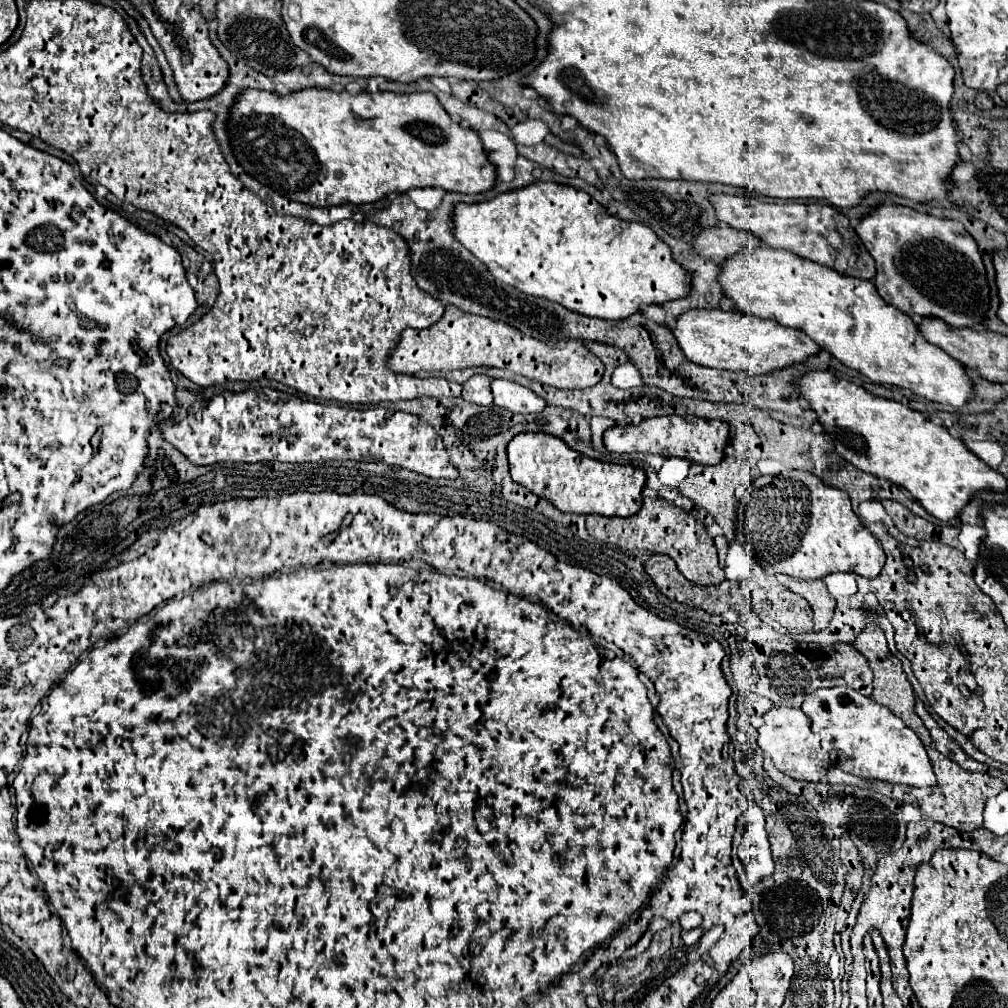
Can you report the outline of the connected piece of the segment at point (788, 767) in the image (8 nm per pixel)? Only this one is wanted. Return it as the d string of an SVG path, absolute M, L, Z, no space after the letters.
M771 708L763 714L763 724L757 728L759 748L773 760L773 764L787 776L803 782L819 782L831 766L829 754L821 748L819 736L811 732L811 720L801 708Z

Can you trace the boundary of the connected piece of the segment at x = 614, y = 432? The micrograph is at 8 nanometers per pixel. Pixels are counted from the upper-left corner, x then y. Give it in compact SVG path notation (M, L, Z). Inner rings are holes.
M655 416L645 418L641 424L613 426L603 434L603 444L609 452L649 452L665 458L679 456L695 464L719 464L723 448L729 442L729 424L723 420L703 420L693 416Z

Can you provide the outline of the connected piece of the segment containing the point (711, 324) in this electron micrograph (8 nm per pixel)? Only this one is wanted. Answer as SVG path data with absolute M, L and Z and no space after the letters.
M689 310L679 316L673 334L691 362L717 370L745 372L751 378L801 364L821 352L819 344L805 332L739 310Z

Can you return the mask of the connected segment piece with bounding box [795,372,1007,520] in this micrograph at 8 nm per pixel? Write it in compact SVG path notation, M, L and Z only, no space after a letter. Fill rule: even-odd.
M811 372L795 382L795 390L799 396L811 402L811 408L817 412L817 422L823 424L825 432L833 436L833 444L839 456L845 456L855 468L869 472L877 478L885 478L905 490L935 518L953 520L961 514L963 506L969 504L979 492L1007 492L1007 478L987 466L981 458L977 458L961 438L953 438L947 428L933 424L925 414L911 410L905 404L895 400L887 400L867 392L865 388L839 380L829 372Z

